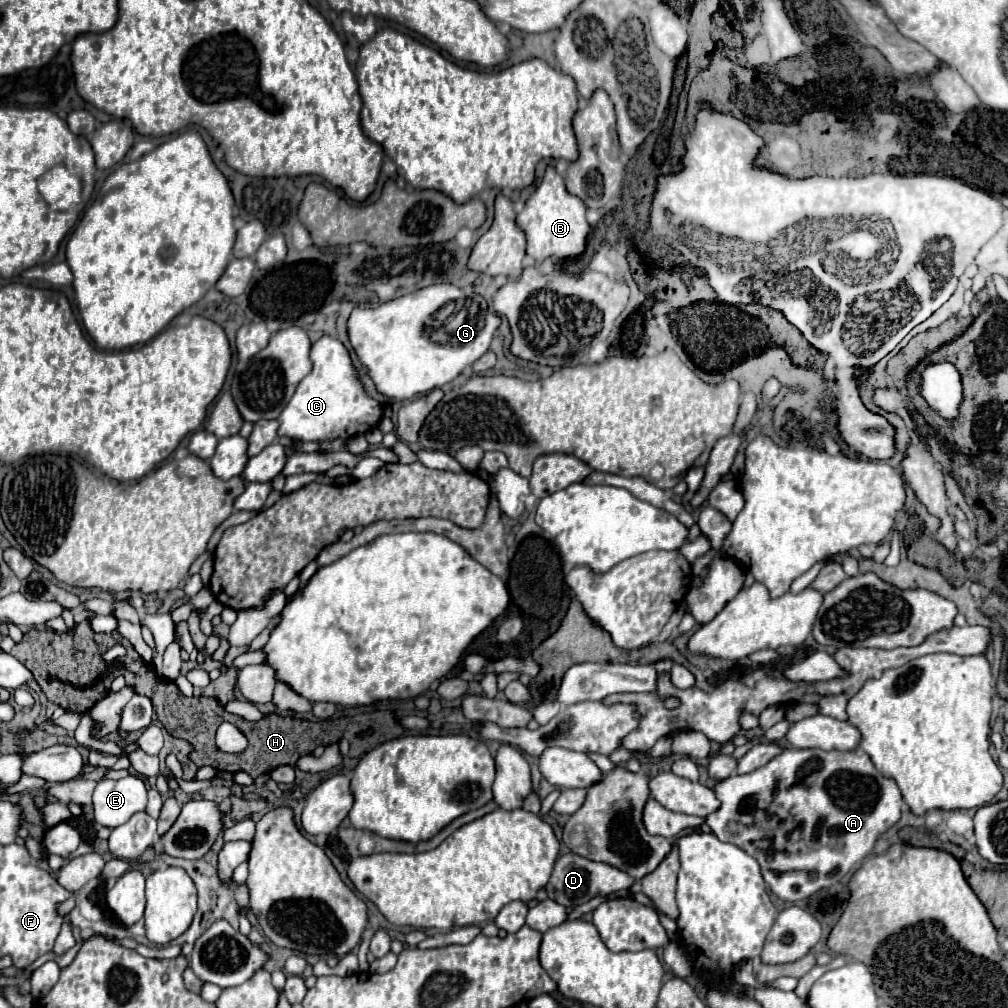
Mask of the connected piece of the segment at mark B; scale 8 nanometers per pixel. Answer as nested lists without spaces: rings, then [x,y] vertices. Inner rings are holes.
[[[554,166],[546,168],[540,186],[526,200],[524,210],[516,216],[516,224],[526,234],[526,254],[536,262],[546,260],[548,256],[556,256],[560,260],[580,256],[586,248],[586,236],[590,232],[590,224],[586,222],[586,206],[578,200],[578,196],[570,196],[570,192],[566,192],[564,178]]]

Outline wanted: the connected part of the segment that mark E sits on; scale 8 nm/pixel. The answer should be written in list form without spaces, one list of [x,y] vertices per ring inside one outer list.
[[[138,776],[120,780],[100,780],[94,790],[94,816],[96,822],[116,828],[130,820],[132,814],[146,808],[146,786]]]

